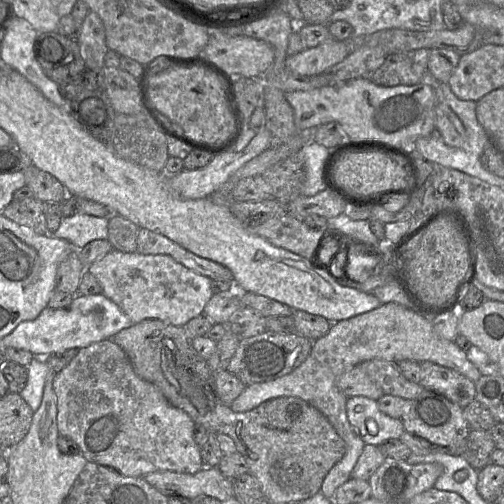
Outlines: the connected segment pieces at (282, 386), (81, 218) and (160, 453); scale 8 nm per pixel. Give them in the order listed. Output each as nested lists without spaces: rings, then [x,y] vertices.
[[[390,302],[348,320],[331,323],[328,333],[313,341],[309,356],[300,366],[275,380],[247,385],[230,407],[234,412],[245,412],[273,398],[297,397],[320,411],[346,445],[344,457],[331,468],[320,489],[321,494],[333,500],[337,488],[351,478],[365,446],[357,430],[348,421],[347,397],[338,389],[337,380],[346,371],[374,359],[396,363],[404,360],[433,362],[457,371],[474,383],[482,376],[455,341],[445,340],[436,334],[432,319],[422,317],[411,307]]]
[[[79,212],[71,217],[62,217],[58,229],[49,234],[67,240],[74,249],[81,249],[93,240],[108,239],[108,220],[107,217]]]
[[[111,339],[94,342],[87,347],[78,349],[71,362],[63,370],[54,375],[52,384],[57,400],[57,426],[59,433],[76,443],[81,455],[87,461],[110,467],[126,477],[143,477],[148,473],[157,471],[194,474],[204,467],[200,448],[194,441],[194,427],[196,424],[187,413],[173,407],[155,385],[139,377],[134,371],[126,353]]]

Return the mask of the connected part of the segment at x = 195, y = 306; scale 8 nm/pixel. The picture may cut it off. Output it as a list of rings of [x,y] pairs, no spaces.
[[[112,249],[87,270],[100,283],[102,294],[114,302],[132,324],[155,319],[183,327],[203,314],[205,305],[218,290],[210,278],[186,268],[168,255],[143,255]]]

